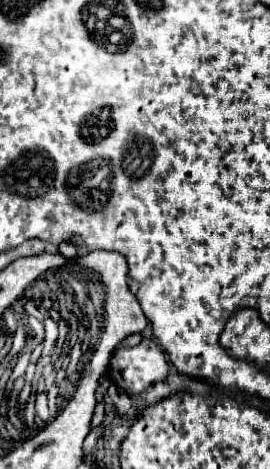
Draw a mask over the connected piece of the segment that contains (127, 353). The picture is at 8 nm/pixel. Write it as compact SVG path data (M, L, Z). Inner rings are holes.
M140 342L134 348L118 348L108 366L108 378L128 394L138 394L154 382L164 380L168 374L168 362L158 342Z

